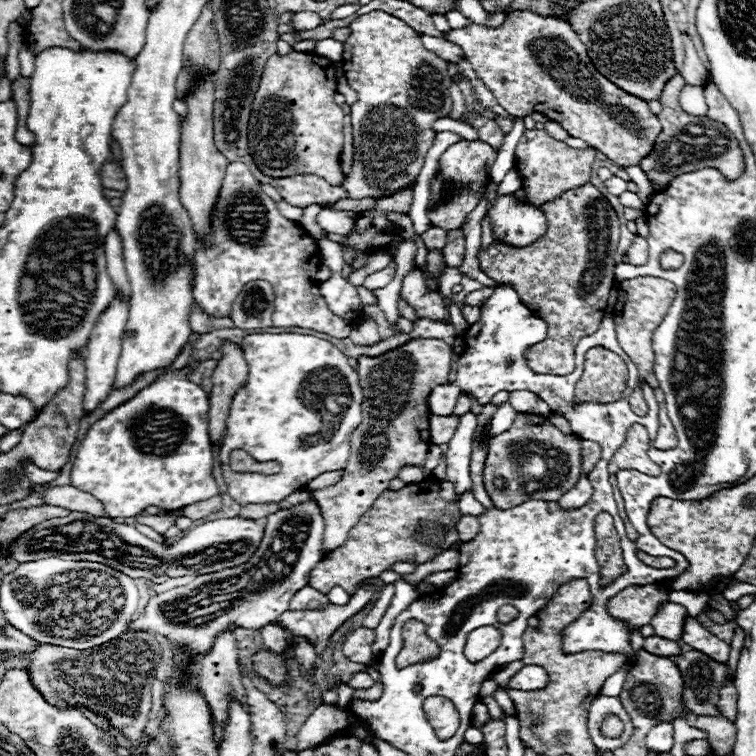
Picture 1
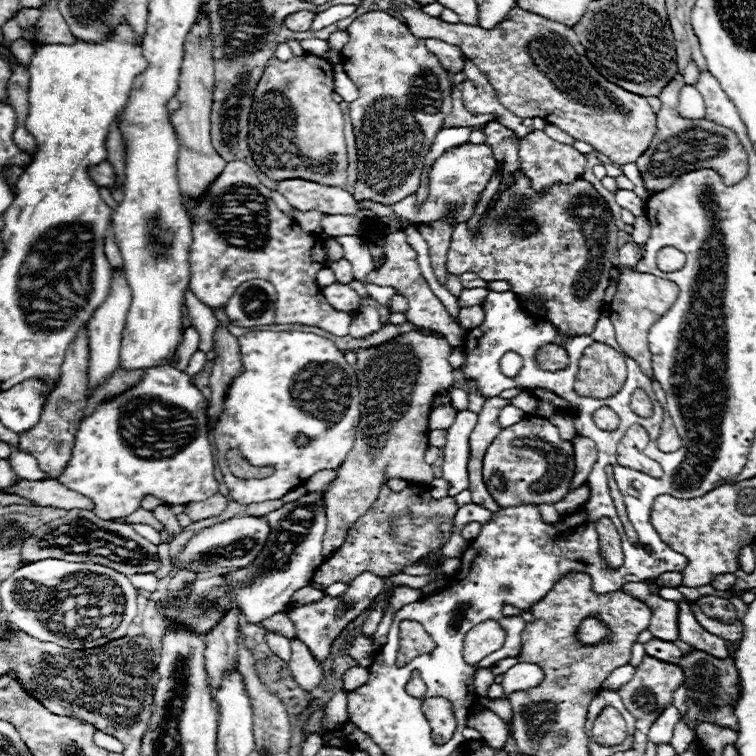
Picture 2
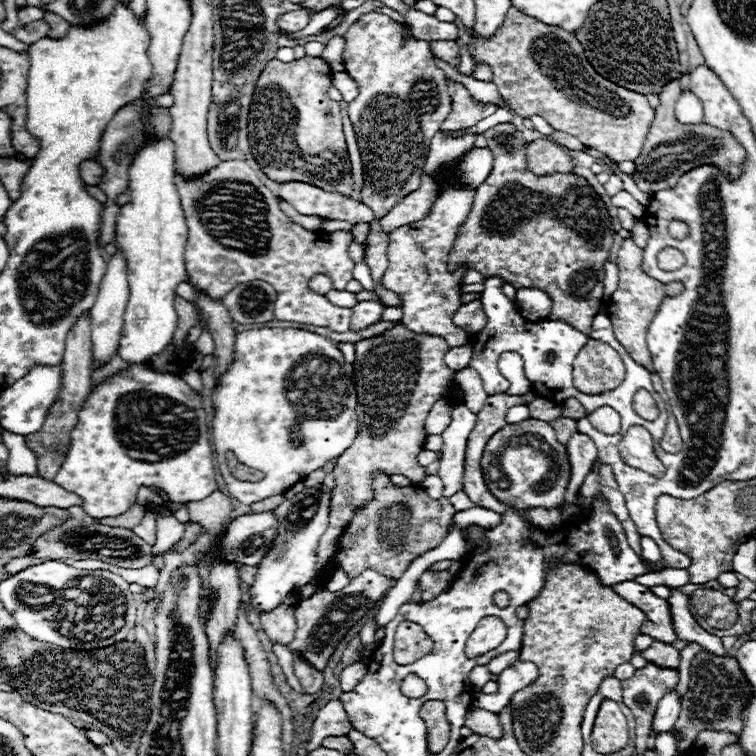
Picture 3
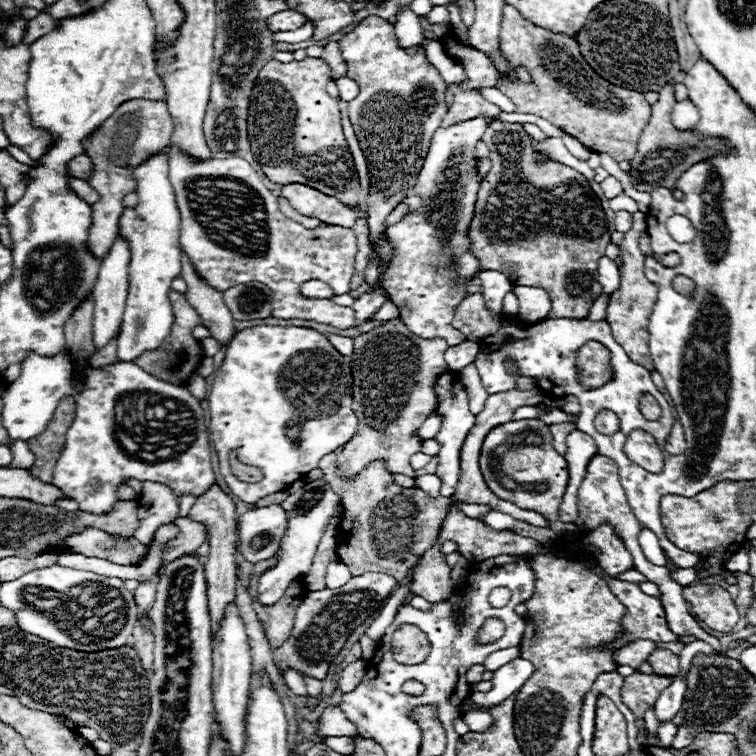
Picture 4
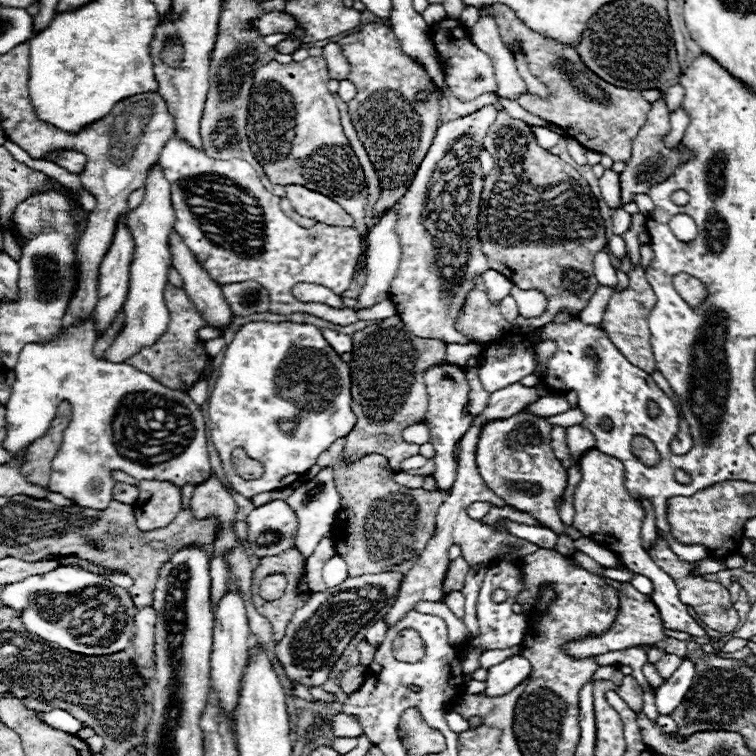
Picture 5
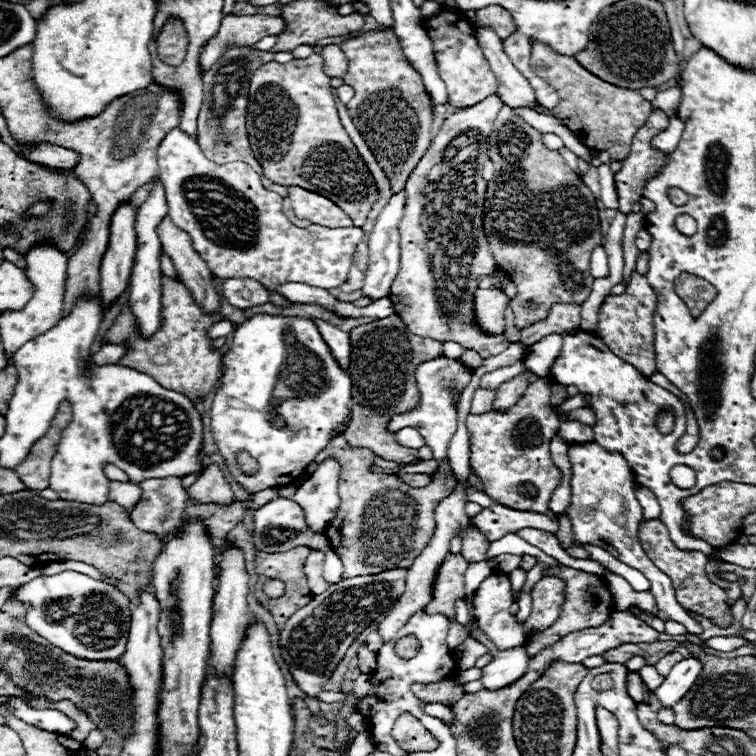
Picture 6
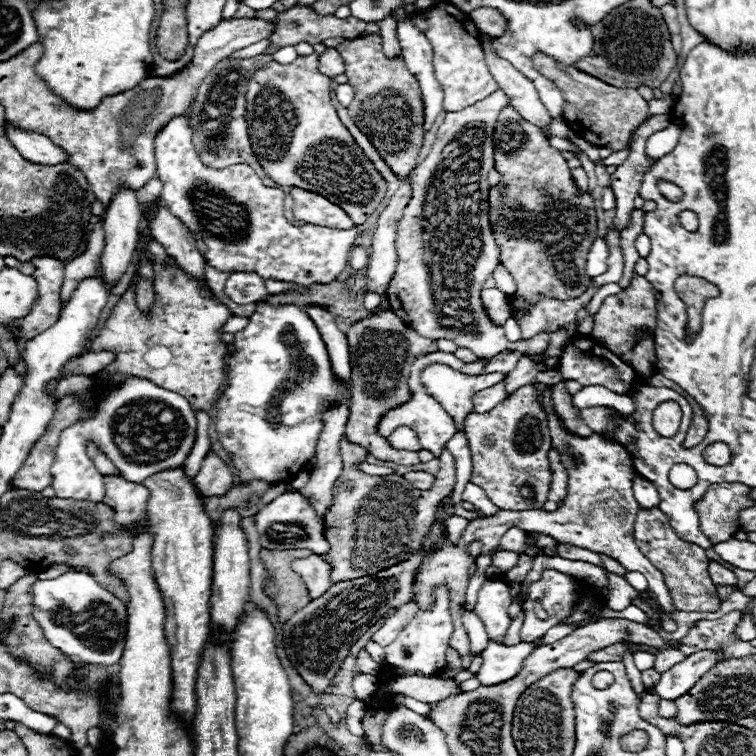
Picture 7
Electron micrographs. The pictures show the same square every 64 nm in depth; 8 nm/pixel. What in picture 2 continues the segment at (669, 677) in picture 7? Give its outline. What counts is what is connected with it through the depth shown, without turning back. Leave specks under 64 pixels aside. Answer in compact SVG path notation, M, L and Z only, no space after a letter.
M668 706L662 712L662 716L652 724L652 728L648 732L648 740L654 744L670 744L676 722L678 722L678 710L674 706Z

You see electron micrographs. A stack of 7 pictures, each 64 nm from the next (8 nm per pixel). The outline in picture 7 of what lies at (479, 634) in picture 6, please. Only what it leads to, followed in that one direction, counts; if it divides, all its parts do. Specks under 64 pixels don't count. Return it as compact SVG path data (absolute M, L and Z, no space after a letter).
M490 642L482 652L482 668L478 672L478 680L484 686L496 686L500 682L506 682L514 678L526 660L528 654L532 654L530 642L520 642L516 646L500 646L496 642Z

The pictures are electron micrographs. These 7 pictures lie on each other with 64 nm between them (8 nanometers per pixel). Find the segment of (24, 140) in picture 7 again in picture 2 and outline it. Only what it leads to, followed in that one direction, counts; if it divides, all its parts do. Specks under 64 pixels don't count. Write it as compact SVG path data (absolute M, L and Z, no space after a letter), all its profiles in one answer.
M102 162L102 164L94 166L94 168L90 170L90 176L92 176L94 182L100 184L102 188L110 188L110 186L114 186L114 182L116 182L114 168L112 168L108 162Z

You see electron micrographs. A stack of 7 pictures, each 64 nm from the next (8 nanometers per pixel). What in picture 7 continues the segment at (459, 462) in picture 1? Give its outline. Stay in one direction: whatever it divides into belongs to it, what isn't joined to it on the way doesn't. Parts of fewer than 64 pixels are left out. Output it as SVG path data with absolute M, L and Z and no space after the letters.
M432 352L432 354L426 354L426 356L416 358L416 362L412 364L410 380L408 380L408 386L410 386L410 390L412 390L412 400L406 402L404 406L400 406L400 408L390 410L390 412L382 418L382 422L380 422L380 426L378 426L378 432L380 432L382 436L390 436L390 432L394 432L394 428L398 428L398 426L410 426L410 428L414 428L414 430L418 432L418 438L420 438L422 448L430 450L430 452L438 458L438 456L442 454L446 442L456 434L456 424L454 424L454 418L448 416L448 414L444 412L444 408L440 408L440 404L426 392L426 388L424 388L424 384L422 384L422 380L420 380L420 374L422 374L422 370L424 370L426 366L430 366L430 364L446 364L446 366L450 366L450 368L462 372L462 374L474 376L474 374L478 374L478 372L482 370L484 362L486 362L486 360L478 360L478 362L472 362L472 364L464 364L464 362L458 360L454 354L446 354L446 352Z

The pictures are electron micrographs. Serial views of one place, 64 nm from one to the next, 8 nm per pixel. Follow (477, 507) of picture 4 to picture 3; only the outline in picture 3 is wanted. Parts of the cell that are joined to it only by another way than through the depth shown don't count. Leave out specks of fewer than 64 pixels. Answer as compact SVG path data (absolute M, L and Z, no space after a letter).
M463 491L454 494L448 498L448 500L450 500L450 504L454 506L454 510L456 510L456 512L476 506Z

